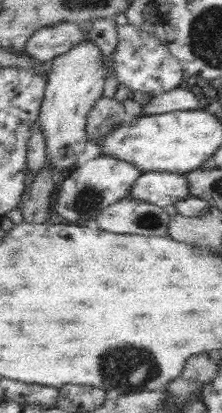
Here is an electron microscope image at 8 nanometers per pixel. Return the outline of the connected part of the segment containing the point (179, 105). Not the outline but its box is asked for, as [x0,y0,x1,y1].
[142,88,201,116]

